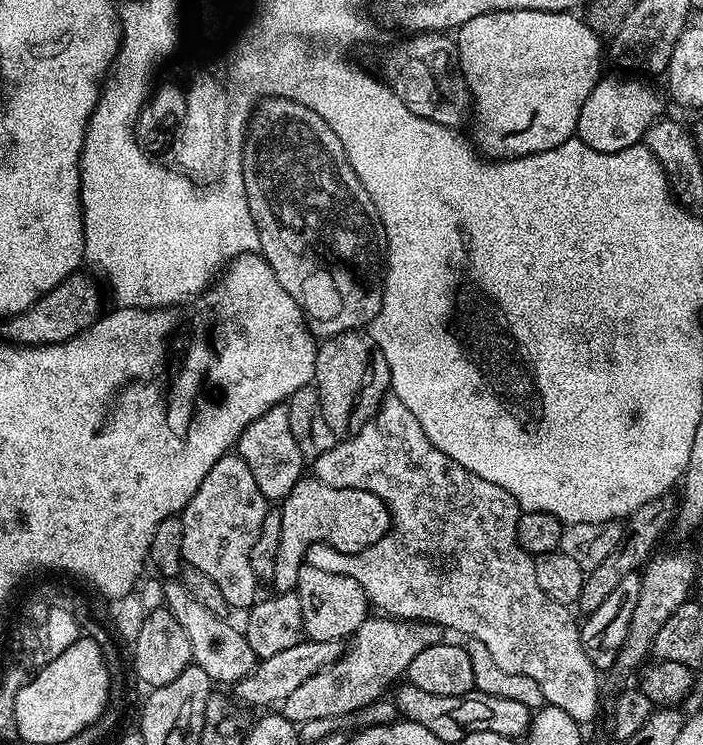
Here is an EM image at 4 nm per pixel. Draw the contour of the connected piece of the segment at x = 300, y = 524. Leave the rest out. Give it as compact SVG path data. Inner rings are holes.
M312 474L305 475L294 486L294 490L290 490L278 510L282 514L282 534L278 538L278 554L274 554L274 578L271 582L271 587L276 592L290 592L295 589L298 570L304 563L304 555L306 550L310 550L310 546L330 542L332 547L342 554L364 554L392 530L392 515L382 498L378 498L378 494L370 494L366 490L326 486L326 482L317 480Z

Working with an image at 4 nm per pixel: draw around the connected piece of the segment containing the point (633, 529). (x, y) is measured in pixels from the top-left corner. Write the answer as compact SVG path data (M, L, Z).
M665 494L640 504L638 510L634 510L627 516L623 521L624 533L618 546L614 546L613 552L606 554L606 559L599 566L594 566L594 570L587 572L584 577L582 594L578 601L578 608L581 608L581 613L587 614L598 610L598 606L602 606L602 602L606 602L606 598L610 598L614 586L618 586L618 582L622 578L626 578L626 574L643 569L649 556L657 547L656 542L660 535L663 534L668 524L670 526L673 523L677 507L677 497L674 498L672 494Z

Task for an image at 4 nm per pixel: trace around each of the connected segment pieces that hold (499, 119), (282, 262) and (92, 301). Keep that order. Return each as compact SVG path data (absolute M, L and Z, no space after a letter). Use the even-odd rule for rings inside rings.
M506 10L505 12L491 12L482 14L478 18L470 18L461 26L454 36L456 49L460 55L460 72L468 84L468 91L472 94L472 108L474 120L476 116L476 140L474 144L481 153L492 158L511 158L513 156L533 156L546 150L554 150L562 142L576 136L578 116L582 111L582 104L594 90L596 81L602 76L600 71L600 43L601 37L583 19L580 20L572 12L543 12L542 10Z
M265 98L260 101L258 107L250 116L250 135L244 141L244 181L246 182L246 198L250 206L250 214L254 218L254 226L260 235L260 252L264 261L274 270L278 282L282 282L282 290L298 302L298 306L304 312L304 319L308 325L309 332L316 338L327 338L337 336L343 332L355 332L371 325L372 319L380 312L382 298L384 297L384 273L386 271L386 234L380 221L378 210L366 194L366 186L354 174L354 166L346 158L346 150L342 150L342 142L338 142L338 134L314 114L306 106L302 106L293 100L283 98Z
M77 270L34 301L18 315L7 317L3 321L3 336L9 343L16 343L23 347L38 345L61 344L72 337L76 337L82 329L88 329L102 314L100 308L100 292L97 281L89 274L82 274Z

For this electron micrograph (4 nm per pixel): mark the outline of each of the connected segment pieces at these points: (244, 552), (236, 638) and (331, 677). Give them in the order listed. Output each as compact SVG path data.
M229 454L210 466L210 474L202 478L202 486L198 486L194 498L179 513L184 564L207 574L218 590L222 590L229 609L247 610L258 599L258 581L250 566L250 550L254 550L254 542L262 530L262 518L266 518L269 510L269 501L258 490L250 466L246 466L240 455Z
M172 578L167 581L164 588L164 600L167 610L178 618L178 626L186 630L186 638L190 638L190 650L192 651L192 663L197 664L214 682L220 680L228 686L235 685L237 680L249 676L252 669L258 663L258 657L254 650L250 650L250 642L246 642L243 631L232 624L227 624L224 616L214 614L202 606L202 602L193 600L192 595L186 590L186 586L179 579Z
M383 614L373 615L364 620L351 637L344 655L330 666L320 668L318 674L306 678L306 682L302 682L294 694L283 700L282 714L297 726L318 718L336 720L340 716L351 717L358 710L381 699L385 695L383 692L388 687L391 689L407 673L414 657L422 654L426 646L441 643L440 635L442 629L439 624L428 624L425 620L398 620Z

